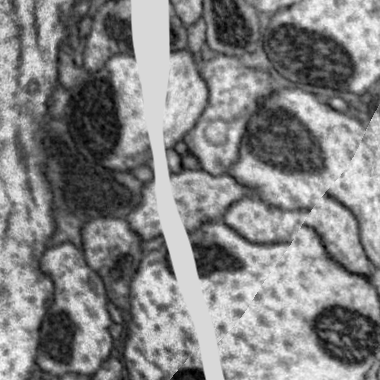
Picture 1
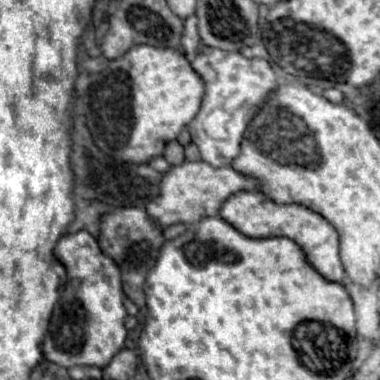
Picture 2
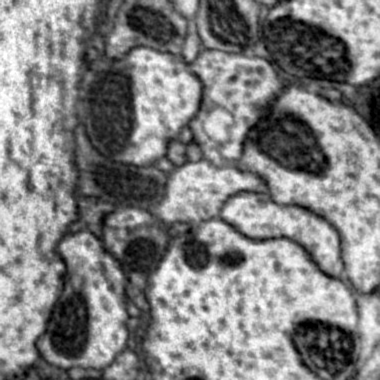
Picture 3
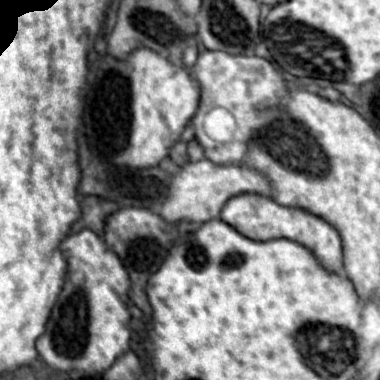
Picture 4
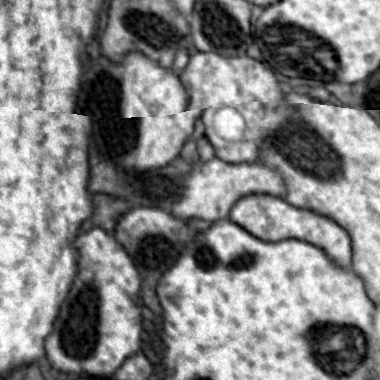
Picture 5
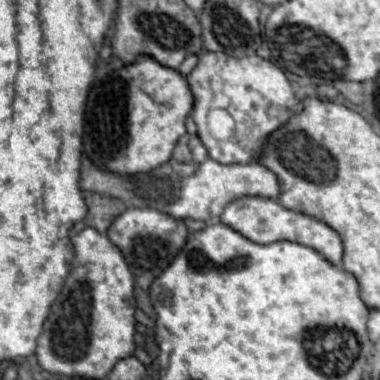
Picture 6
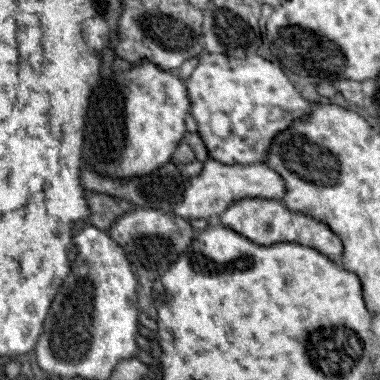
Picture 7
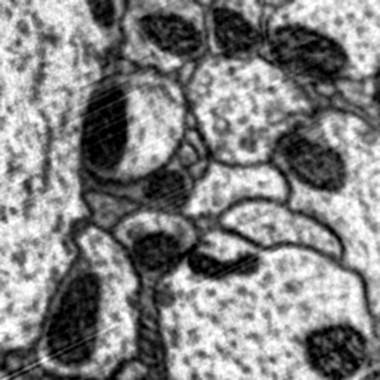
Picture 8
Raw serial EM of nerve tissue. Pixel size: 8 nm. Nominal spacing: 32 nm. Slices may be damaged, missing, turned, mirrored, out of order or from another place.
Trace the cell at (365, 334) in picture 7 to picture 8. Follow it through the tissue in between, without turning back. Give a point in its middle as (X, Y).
(259, 335)

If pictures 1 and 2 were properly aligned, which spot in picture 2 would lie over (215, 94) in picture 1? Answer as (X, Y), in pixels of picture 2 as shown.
(212, 86)

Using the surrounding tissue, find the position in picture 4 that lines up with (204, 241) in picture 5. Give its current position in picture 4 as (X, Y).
(195, 242)

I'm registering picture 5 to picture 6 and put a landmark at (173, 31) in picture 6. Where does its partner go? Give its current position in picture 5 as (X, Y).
(164, 32)

